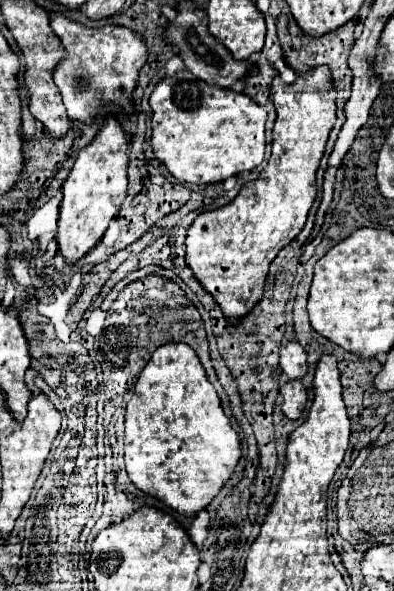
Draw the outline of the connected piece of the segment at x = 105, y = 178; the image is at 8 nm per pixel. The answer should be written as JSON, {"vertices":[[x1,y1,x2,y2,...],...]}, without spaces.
{"vertices":[[109,117,93,143,79,153,79,159,75,161,67,183,63,185,59,229,55,237,59,253,69,265,87,255,107,231,109,221,117,217,121,203,127,197,127,149,129,143,125,139,125,131,117,123,117,119]]}

